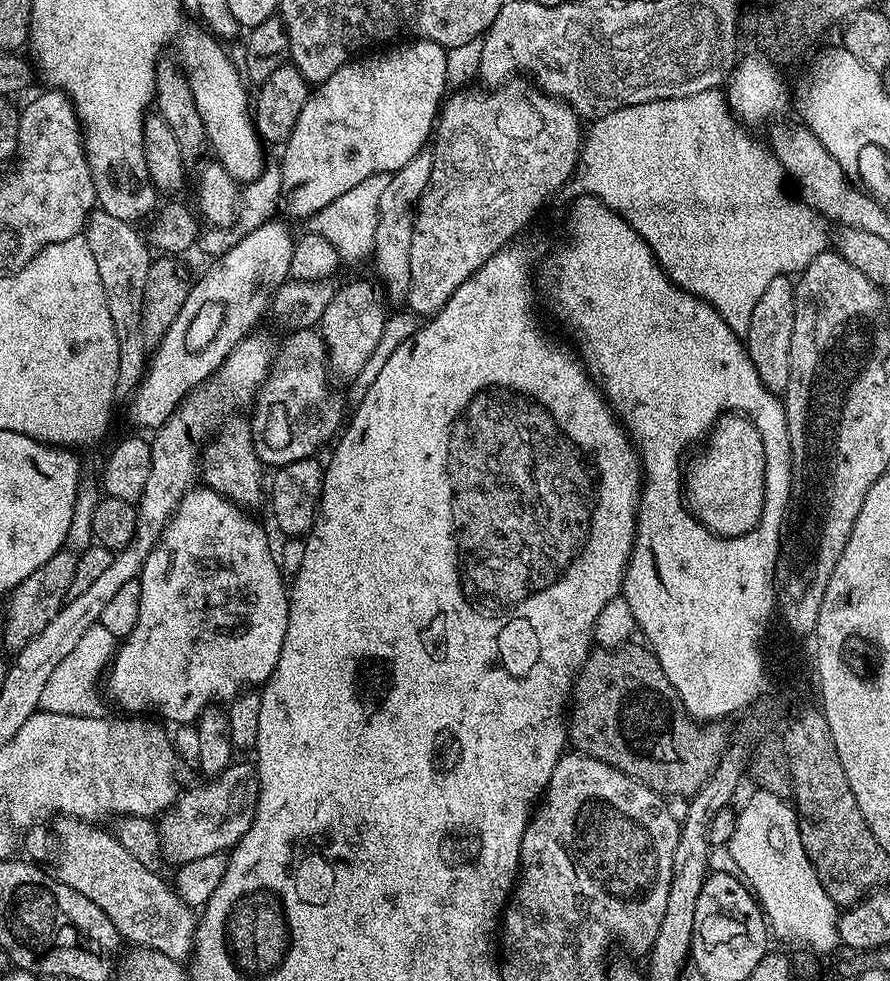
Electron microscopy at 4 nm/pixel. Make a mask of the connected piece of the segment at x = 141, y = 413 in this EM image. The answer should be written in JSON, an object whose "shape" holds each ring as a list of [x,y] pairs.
{"shape":[[[280,218],[266,221],[248,233],[231,250],[213,263],[212,269],[188,290],[178,318],[155,345],[135,396],[127,401],[128,416],[140,428],[161,428],[189,392],[224,365],[225,358],[244,341],[260,318],[269,311],[272,296],[290,276],[294,243]]]}

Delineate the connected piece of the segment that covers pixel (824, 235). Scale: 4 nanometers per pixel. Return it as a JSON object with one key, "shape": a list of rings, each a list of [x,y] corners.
{"shape":[[[711,88],[702,90],[702,94],[690,94],[686,98],[670,98],[669,100],[655,100],[645,104],[635,104],[614,110],[602,118],[591,121],[589,130],[582,140],[580,159],[578,161],[578,180],[584,183],[583,191],[589,196],[601,200],[607,208],[614,210],[648,243],[656,261],[660,263],[661,270],[672,279],[673,284],[685,288],[690,294],[694,294],[700,300],[706,301],[714,311],[720,315],[732,332],[740,338],[747,337],[750,330],[750,318],[754,314],[754,306],[766,286],[770,286],[773,278],[779,276],[792,276],[804,271],[829,247],[830,232],[824,229],[825,223],[814,218],[814,213],[807,204],[801,202],[795,195],[788,196],[784,189],[786,173],[784,167],[776,161],[775,156],[767,147],[764,148],[751,136],[749,129],[741,121],[737,120],[729,108],[723,91]]]}

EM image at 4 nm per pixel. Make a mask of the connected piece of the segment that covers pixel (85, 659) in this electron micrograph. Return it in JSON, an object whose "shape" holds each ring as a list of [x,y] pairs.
{"shape":[[[95,624],[82,634],[78,646],[58,662],[54,674],[46,682],[46,690],[42,690],[40,708],[54,714],[70,714],[71,716],[98,716],[101,715],[100,696],[96,693],[96,683],[101,683],[106,669],[111,665],[112,657],[116,655],[118,647],[117,637],[106,630],[106,626]]]}

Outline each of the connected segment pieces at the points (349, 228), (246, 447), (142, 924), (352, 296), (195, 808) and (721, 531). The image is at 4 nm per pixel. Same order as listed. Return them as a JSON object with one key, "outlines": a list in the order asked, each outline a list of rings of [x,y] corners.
{"outlines":[[[[388,172],[370,175],[353,189],[346,190],[346,194],[342,194],[307,219],[307,231],[326,238],[345,263],[362,260],[367,255],[369,257],[373,253],[374,233],[378,226],[379,199],[387,189],[391,176]]],[[[232,414],[219,425],[218,431],[203,445],[198,461],[202,480],[207,487],[222,494],[233,504],[239,504],[245,510],[253,510],[266,500],[266,484],[260,479],[266,472],[265,465],[256,456],[256,447],[252,441],[252,425],[243,415]]],[[[59,815],[51,821],[52,829],[37,846],[36,852],[48,859],[52,877],[86,894],[120,932],[129,945],[158,950],[166,958],[187,961],[196,943],[197,913],[177,894],[175,887],[163,880],[160,872],[151,872],[122,846],[111,831],[74,816]]],[[[368,280],[341,283],[318,325],[324,345],[328,347],[328,367],[333,377],[341,376],[344,382],[351,382],[369,361],[370,354],[381,341],[384,323],[390,315],[387,306],[386,293],[379,283],[371,284]]],[[[232,762],[219,776],[209,779],[201,788],[181,791],[170,814],[159,817],[158,827],[163,855],[180,864],[194,862],[194,858],[206,858],[206,854],[227,853],[250,830],[258,806],[260,779],[255,763]]],[[[725,414],[719,416],[715,424],[712,426],[711,432],[708,433],[703,441],[700,453],[693,458],[692,461],[687,461],[686,467],[682,472],[682,492],[686,497],[686,507],[704,527],[709,528],[715,536],[741,536],[750,530],[754,530],[758,526],[758,522],[762,518],[762,510],[764,509],[764,487],[766,486],[766,450],[762,446],[762,434],[758,434],[758,430],[752,425],[752,421],[743,414]]]]}

